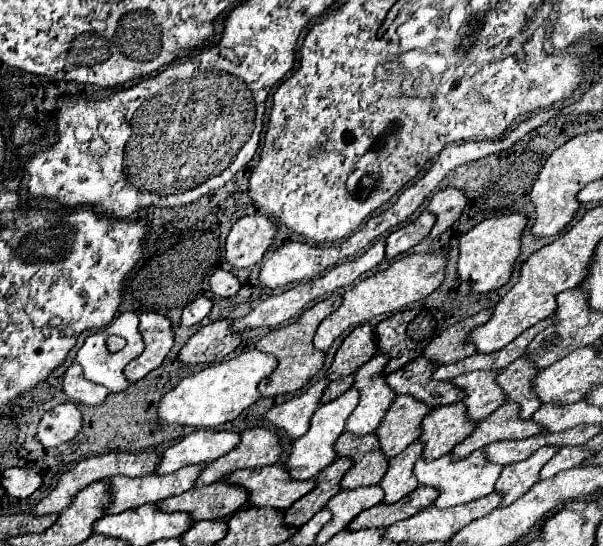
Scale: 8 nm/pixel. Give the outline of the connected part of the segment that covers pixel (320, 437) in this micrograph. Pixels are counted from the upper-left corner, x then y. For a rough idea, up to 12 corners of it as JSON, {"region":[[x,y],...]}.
{"region":[[356,389],[312,415],[284,469],[298,481],[336,459],[334,441],[358,401]]}

